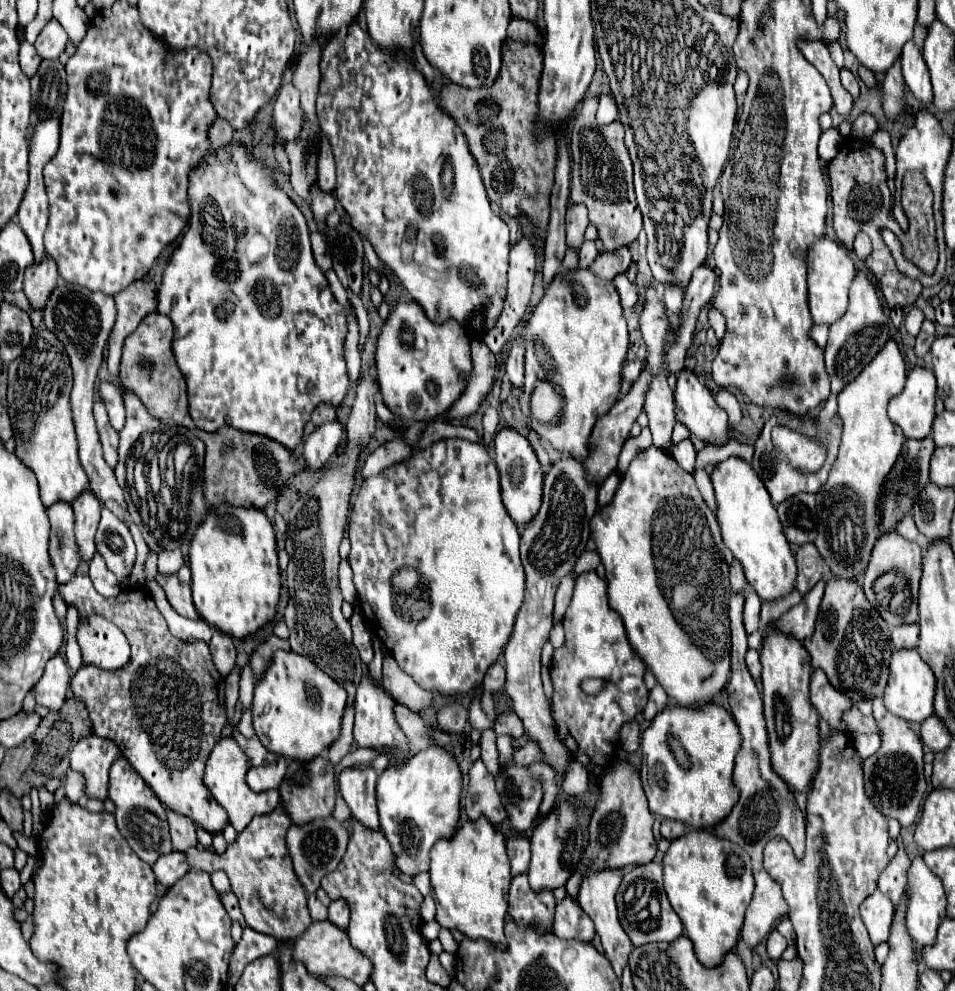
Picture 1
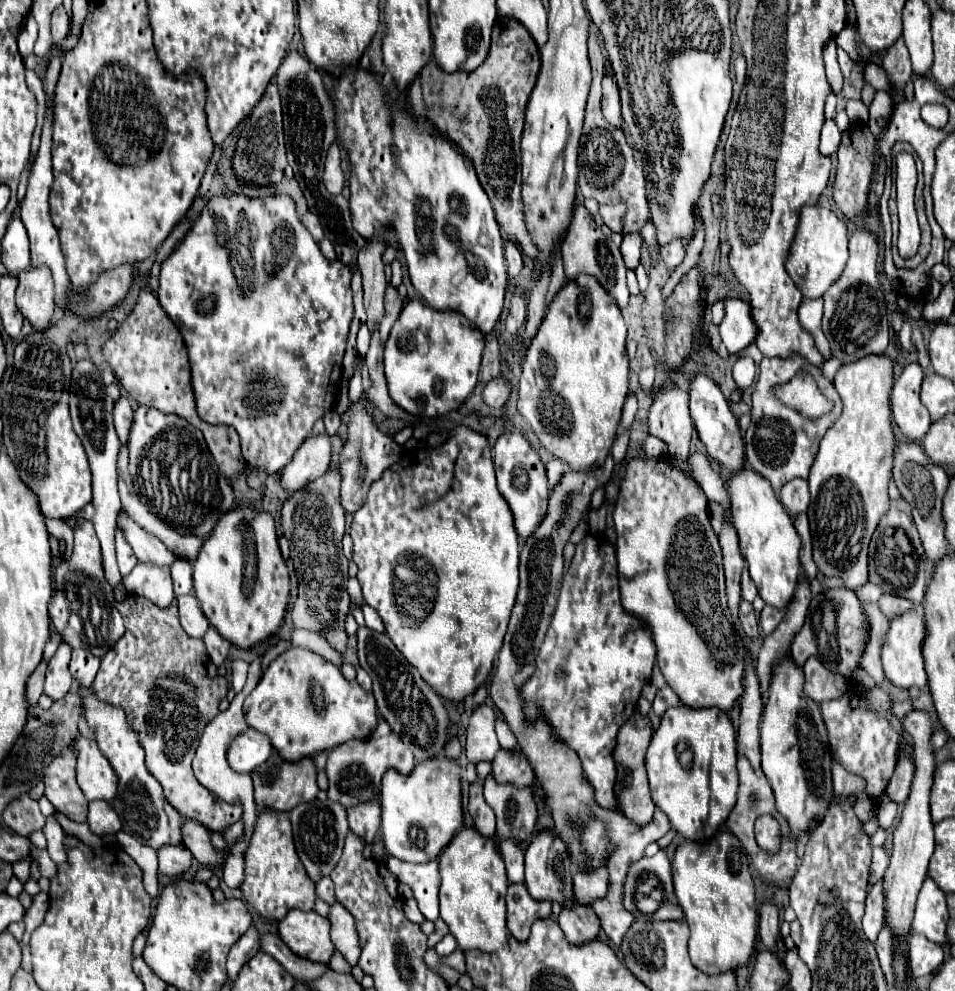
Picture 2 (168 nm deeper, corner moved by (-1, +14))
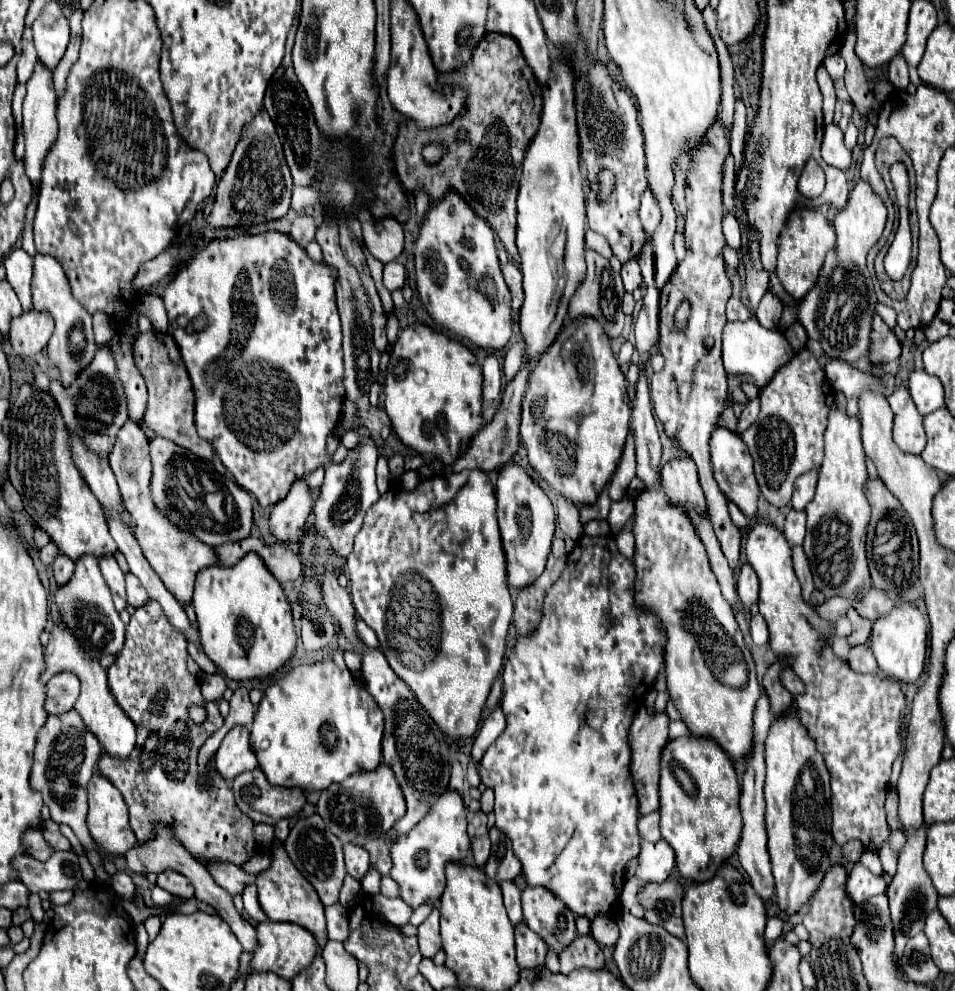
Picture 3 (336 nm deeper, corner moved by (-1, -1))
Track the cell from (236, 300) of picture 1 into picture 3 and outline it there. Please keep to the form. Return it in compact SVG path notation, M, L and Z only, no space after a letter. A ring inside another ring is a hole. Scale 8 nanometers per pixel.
M264 232L258 236L238 236L238 238L222 238L210 240L204 248L196 250L194 256L184 262L174 278L164 288L164 306L168 312L168 334L174 336L186 370L192 380L194 396L196 396L196 430L202 438L214 444L220 462L230 470L236 482L252 492L262 506L272 506L286 496L292 482L324 466L328 462L326 456L326 438L338 426L338 418L344 404L344 364L342 364L342 332L340 332L340 316L336 308L336 272L328 264L314 262L306 250L294 242L288 234L282 232Z

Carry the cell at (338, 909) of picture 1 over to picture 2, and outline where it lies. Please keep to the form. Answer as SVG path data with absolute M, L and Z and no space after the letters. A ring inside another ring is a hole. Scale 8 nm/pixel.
M336 901L330 907L330 937L334 947L340 951L340 955L348 961L348 965L356 965L358 963L358 953L360 949L360 941L358 941L358 933L356 933L356 925L354 925L354 917Z

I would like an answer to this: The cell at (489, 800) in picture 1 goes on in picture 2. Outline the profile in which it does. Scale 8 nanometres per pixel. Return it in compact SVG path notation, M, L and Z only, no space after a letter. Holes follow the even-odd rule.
M474 783L474 785L470 787L468 813L472 815L474 827L478 829L478 833L482 833L484 837L492 837L492 835L494 835L494 829L496 829L496 817L494 817L494 811L490 809L490 805L486 805L486 801L484 801L480 783Z

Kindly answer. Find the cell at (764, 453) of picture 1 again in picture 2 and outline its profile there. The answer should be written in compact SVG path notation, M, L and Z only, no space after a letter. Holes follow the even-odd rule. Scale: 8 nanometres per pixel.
M764 357L762 363L760 363L760 373L758 373L756 387L754 387L754 393L752 393L752 411L750 411L752 423L750 423L750 427L746 431L746 439L744 439L746 441L746 465L750 469L754 469L756 473L760 473L764 479L768 479L776 493L790 479L796 479L796 477L806 479L808 471L810 471L810 467L814 463L814 457L818 453L820 439L824 437L824 433L832 425L832 421L840 415L840 411L842 411L842 401L840 401L840 397L838 397L838 393L836 393L836 389L832 385L832 381L824 379L822 369L802 361L800 357L798 359L796 357L794 359L792 357L790 359ZM798 369L806 369L814 377L820 393L834 403L832 411L822 415L816 421L810 421L810 419L802 417L798 411L786 407L772 393L772 389L776 385L788 383L798 373Z

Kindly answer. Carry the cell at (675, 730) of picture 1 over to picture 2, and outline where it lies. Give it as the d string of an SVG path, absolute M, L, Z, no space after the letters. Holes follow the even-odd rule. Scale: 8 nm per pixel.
M670 707L646 753L646 771L656 807L670 819L670 827L684 839L706 843L716 837L736 805L736 733L726 713L716 707Z

